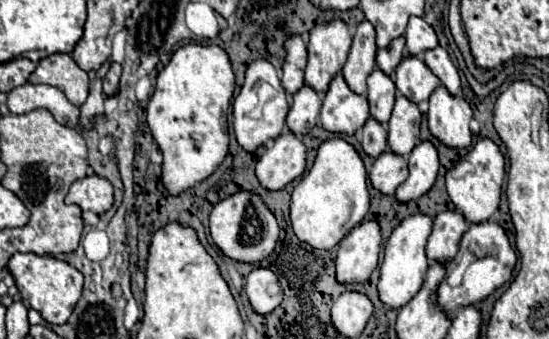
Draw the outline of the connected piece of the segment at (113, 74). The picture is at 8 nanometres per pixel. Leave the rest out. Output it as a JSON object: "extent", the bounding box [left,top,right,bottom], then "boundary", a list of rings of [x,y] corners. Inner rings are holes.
{"extent":[103,63,121,95],"boundary":[[[111,63],[105,79],[103,79],[103,91],[107,95],[115,95],[117,87],[119,87],[119,77],[121,77],[121,65],[119,63]]]}

